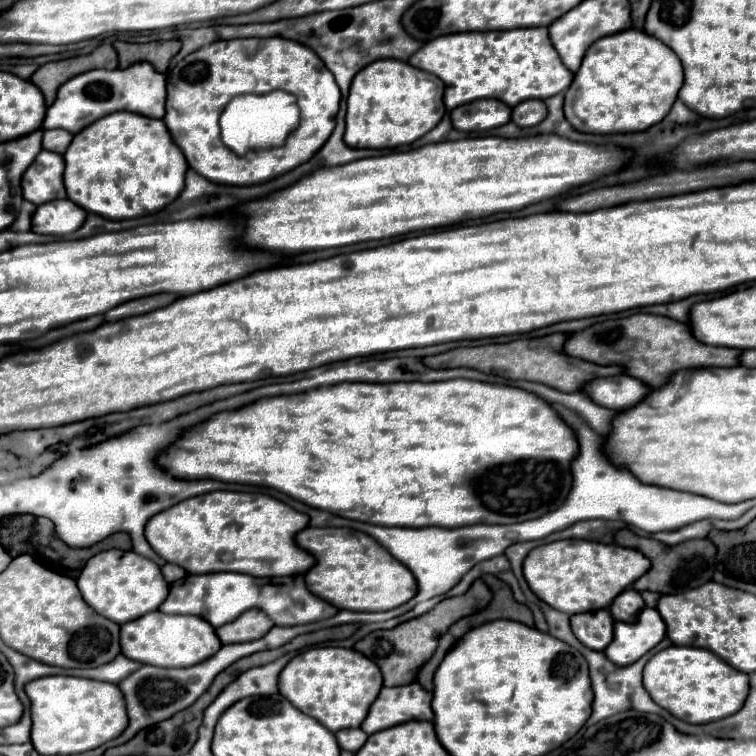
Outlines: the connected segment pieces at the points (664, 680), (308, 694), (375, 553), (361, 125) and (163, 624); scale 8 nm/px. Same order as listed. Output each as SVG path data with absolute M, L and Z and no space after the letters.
M668 646L656 652L644 666L644 688L650 698L690 724L706 724L738 712L748 696L748 674L730 668L724 660L704 648Z
M308 648L280 672L278 688L298 710L320 720L330 732L338 732L362 724L382 688L382 674L372 660L352 648Z
M304 528L298 534L298 544L306 552L316 556L316 566L306 572L306 586L316 596L322 596L326 602L334 604L340 610L354 610L354 612L382 612L392 610L396 606L406 604L418 592L418 582L412 572L398 562L382 544L378 544L372 536L352 528Z
M376 60L352 80L344 140L352 148L396 148L412 144L430 132L444 114L442 80L438 76L414 68L404 60Z
M148 612L138 620L126 622L120 628L120 644L122 654L140 664L154 664L162 668L186 668L208 660L222 646L216 630L206 624L200 616L181 616L164 614L164 612Z

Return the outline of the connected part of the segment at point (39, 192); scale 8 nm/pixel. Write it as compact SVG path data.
M42 150L36 156L34 164L30 164L30 168L22 176L24 198L36 206L46 204L50 200L66 198L62 174L64 174L64 158L56 152Z

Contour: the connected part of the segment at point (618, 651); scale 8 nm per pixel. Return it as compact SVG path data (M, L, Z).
M644 608L634 624L614 624L614 638L604 654L620 666L640 660L666 634L666 624L654 608Z

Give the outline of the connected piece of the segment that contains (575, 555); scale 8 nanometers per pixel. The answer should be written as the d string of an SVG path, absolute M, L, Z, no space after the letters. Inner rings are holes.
M558 540L550 544L542 544L530 552L524 560L524 578L530 590L550 604L552 608L578 614L592 612L598 608L610 608L612 600L630 588L646 570L650 568L650 560L634 550L622 548L618 544L600 544L588 540Z

